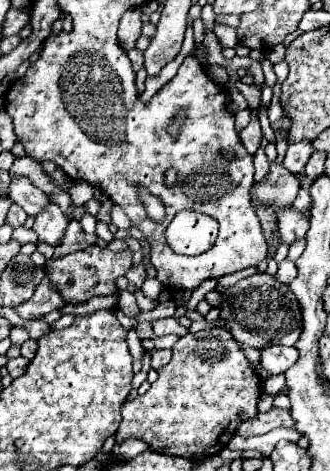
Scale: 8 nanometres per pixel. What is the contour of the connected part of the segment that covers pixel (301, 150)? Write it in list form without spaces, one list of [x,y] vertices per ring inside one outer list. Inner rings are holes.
[[[297,141],[297,143],[289,143],[287,147],[287,155],[285,155],[285,167],[293,173],[293,175],[301,175],[309,157],[313,153],[313,145],[309,141]]]

